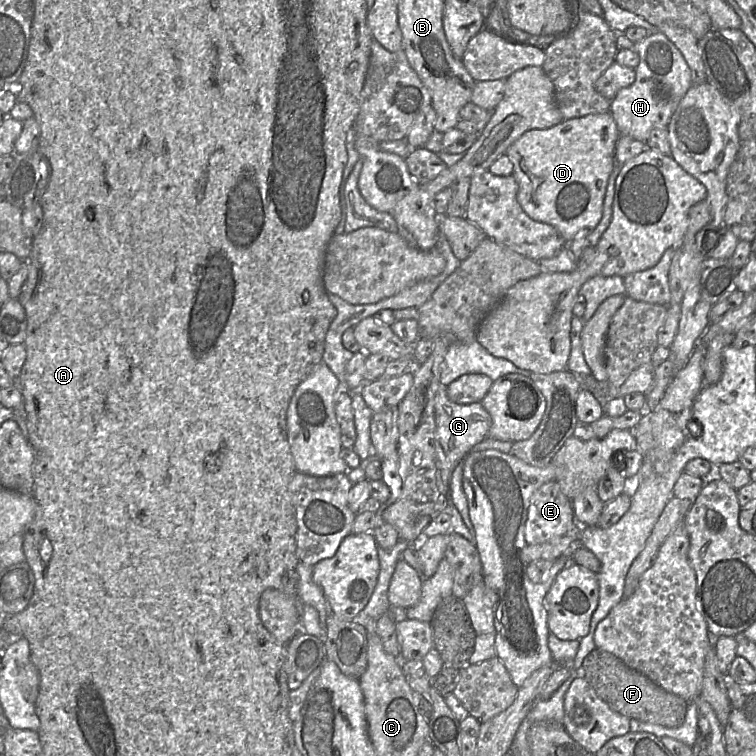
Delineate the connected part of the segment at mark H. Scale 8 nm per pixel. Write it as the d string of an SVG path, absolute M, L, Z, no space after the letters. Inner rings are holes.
M659 31L649 34L634 43L633 51L639 56L639 64L635 68L636 79L611 100L610 113L620 135L646 143L653 129L667 128L671 116L693 82L685 58L664 33Z

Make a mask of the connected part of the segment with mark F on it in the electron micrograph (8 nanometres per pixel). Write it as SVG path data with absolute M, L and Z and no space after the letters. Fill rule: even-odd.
M595 648L581 663L579 673L612 710L643 722L668 728L680 726L690 702L666 691L644 674L630 668L614 654Z

